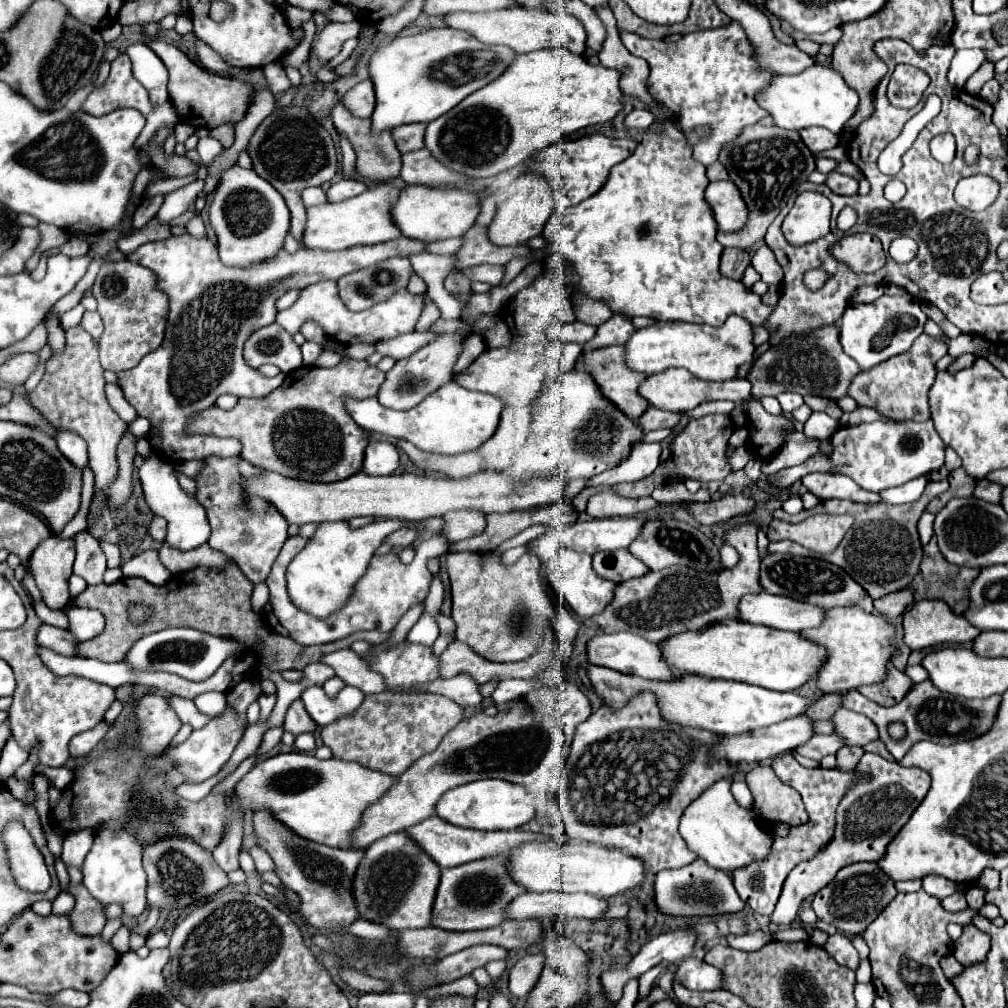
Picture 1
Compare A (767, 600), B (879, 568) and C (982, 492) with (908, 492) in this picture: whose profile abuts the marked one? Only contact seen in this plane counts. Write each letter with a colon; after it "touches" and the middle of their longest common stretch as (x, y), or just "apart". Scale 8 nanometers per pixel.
A: apart
B: touches (906, 502)
C: apart

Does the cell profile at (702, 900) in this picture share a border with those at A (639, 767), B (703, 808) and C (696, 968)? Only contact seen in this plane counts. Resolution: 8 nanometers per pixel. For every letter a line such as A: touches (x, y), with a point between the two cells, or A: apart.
A: touches (677, 868)
B: touches (714, 866)
C: apart

